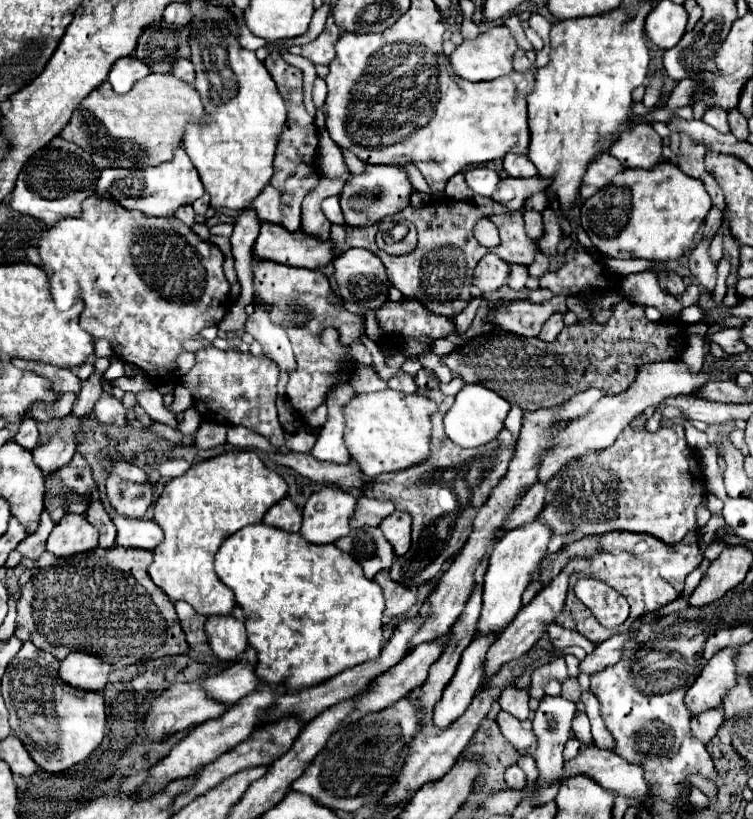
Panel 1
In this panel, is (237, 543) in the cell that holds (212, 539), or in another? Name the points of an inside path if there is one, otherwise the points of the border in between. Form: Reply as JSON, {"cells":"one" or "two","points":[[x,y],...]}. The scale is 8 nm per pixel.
{"cells":"two","points":[[236,598],[234,592],[216,574],[214,568],[216,552],[224,543],[224,540],[227,540],[238,530],[263,522],[266,512],[275,504]]}

